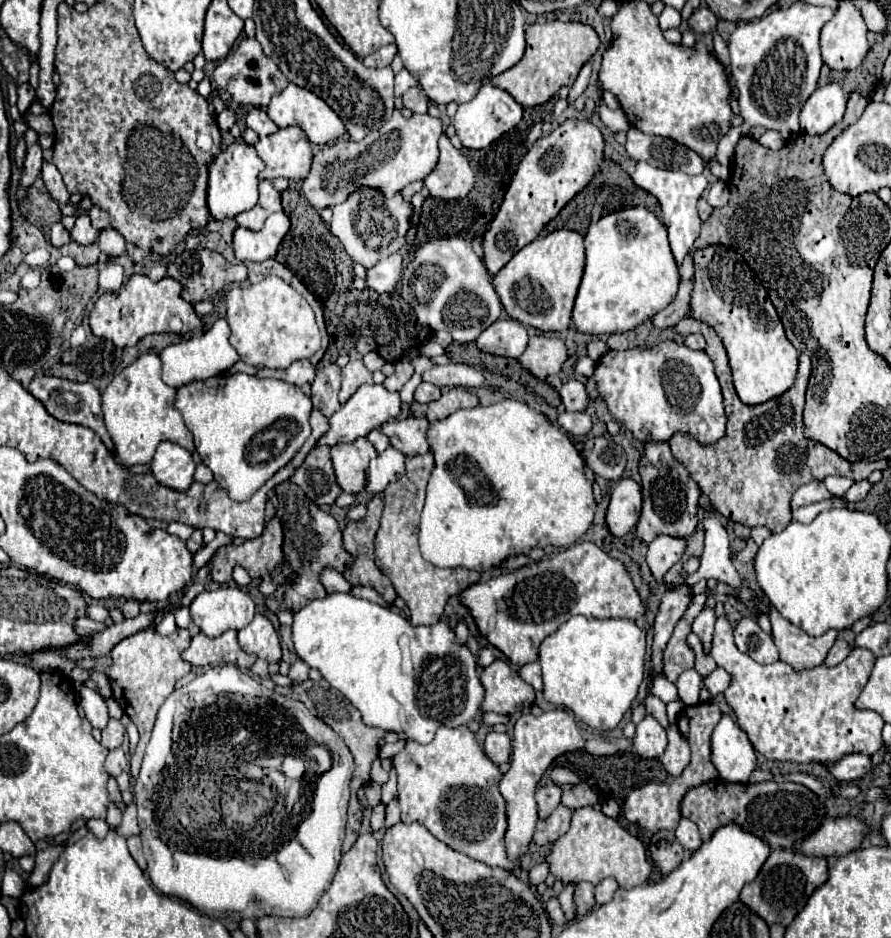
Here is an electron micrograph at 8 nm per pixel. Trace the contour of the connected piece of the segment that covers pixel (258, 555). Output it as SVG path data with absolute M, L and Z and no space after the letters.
M274 517L272 521L266 523L266 529L264 533L258 537L258 539L252 539L252 541L246 541L242 545L226 545L222 549L218 549L214 553L214 557L210 559L208 563L208 569L210 569L210 577L214 583L228 583L232 581L232 569L236 565L244 567L252 579L258 579L258 577L264 577L266 573L272 573L276 567L280 567L284 563L284 551L282 551L282 543L284 543L284 535L282 535L282 525L280 521Z

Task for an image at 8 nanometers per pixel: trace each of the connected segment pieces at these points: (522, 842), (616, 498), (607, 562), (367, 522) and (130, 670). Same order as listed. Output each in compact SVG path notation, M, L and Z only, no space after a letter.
M552 709L542 715L522 715L518 717L514 725L514 743L512 743L512 757L510 757L510 769L504 773L500 781L500 793L506 801L506 851L510 859L518 859L528 851L528 845L532 841L534 825L538 821L536 815L536 799L534 791L542 775L548 771L552 761L568 751L584 749L584 739L578 731L578 725L574 721L574 715L568 709Z
M620 479L610 495L610 505L606 511L606 525L614 537L624 537L638 523L642 507L640 485L634 479Z
M594 543L572 545L558 555L542 557L540 561L532 561L510 573L500 573L482 583L474 583L460 593L460 603L470 611L476 627L490 645L502 651L512 663L524 665L538 659L538 645L544 637L554 633L564 621L574 615L584 615L588 619L608 619L608 617L624 617L624 619L640 619L644 615L642 601L638 591L634 589L624 565L612 557L608 557Z
M376 495L376 497L372 497L370 503L368 503L368 513L366 513L364 521L358 521L358 523L350 521L350 523L346 525L346 529L344 529L344 547L346 547L346 551L352 555L354 561L346 567L344 579L346 579L350 585L370 585L370 587L374 587L374 589L388 601L388 605L392 605L392 601L396 599L396 591L394 591L390 579L388 579L388 577L376 567L376 563L374 563L374 537L376 537L376 531L378 531L378 527L380 527L382 507L384 507L384 505L382 505L382 499Z
M142 629L126 639L122 639L114 649L110 651L112 667L110 667L110 685L114 699L122 705L124 713L134 721L140 733L140 741L136 747L136 753L130 759L132 765L132 777L138 777L140 763L144 757L144 749L150 741L150 733L156 721L156 713L160 705L166 701L166 697L176 689L178 679L190 673L190 663L182 659L182 651L190 645L188 629L176 629L172 635L160 635L152 629Z

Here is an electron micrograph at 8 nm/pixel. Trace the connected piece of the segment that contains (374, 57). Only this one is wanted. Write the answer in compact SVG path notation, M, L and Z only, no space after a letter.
M386 45L386 47L380 47L378 51L370 53L368 57L364 57L364 65L370 67L370 69L380 69L380 67L386 67L392 63L396 55L396 45Z

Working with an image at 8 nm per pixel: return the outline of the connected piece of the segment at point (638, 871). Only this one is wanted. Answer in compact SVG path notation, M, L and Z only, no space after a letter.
M594 807L574 809L568 833L554 841L546 861L550 863L550 873L554 873L564 883L590 881L592 885L598 885L602 879L614 877L620 887L632 889L646 883L652 873L652 863L642 841L630 835L616 819L606 817Z

